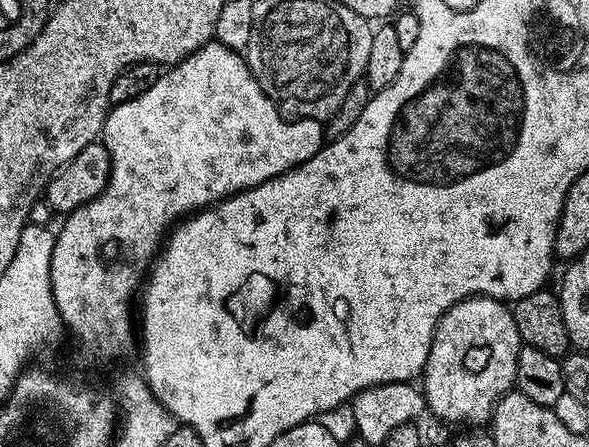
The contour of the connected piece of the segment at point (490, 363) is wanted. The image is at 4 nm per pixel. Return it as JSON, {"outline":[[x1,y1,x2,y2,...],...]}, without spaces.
{"outline":[[477,296,451,306,436,323,436,334,432,337,430,356,422,375,423,396,430,414,444,422,468,422,464,424,483,427,491,419,497,400,516,385,521,345,512,311,501,299]]}

